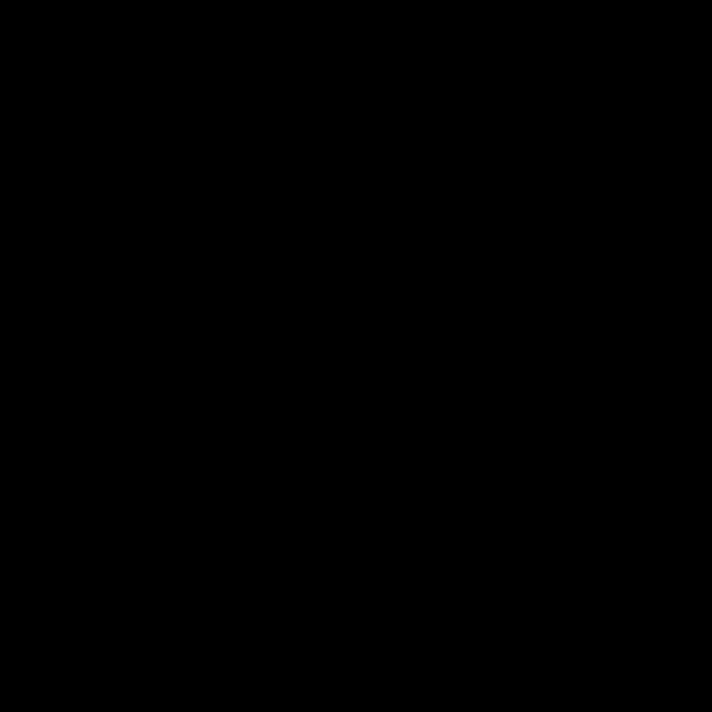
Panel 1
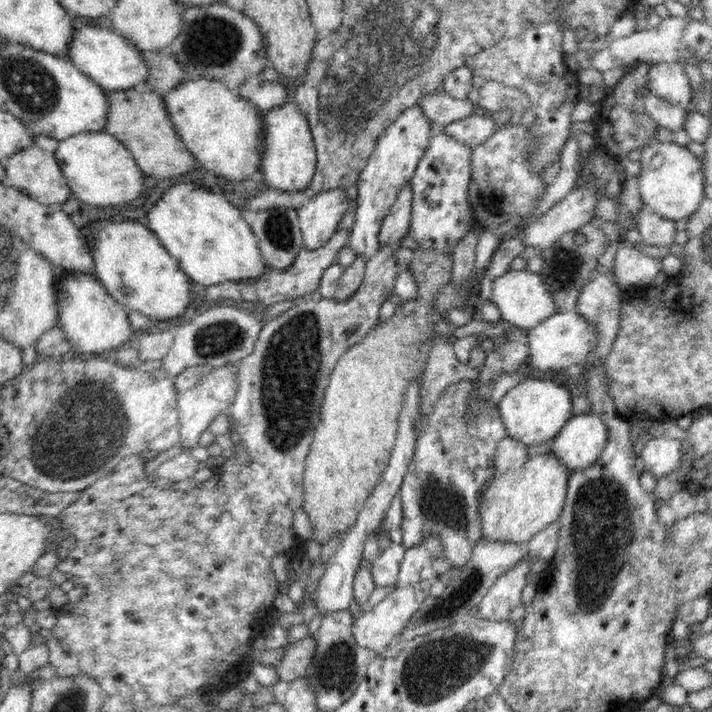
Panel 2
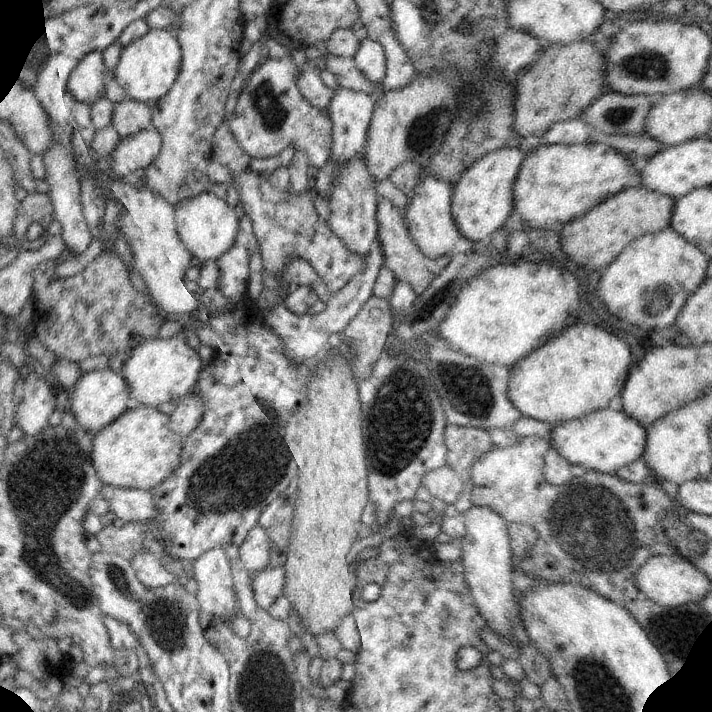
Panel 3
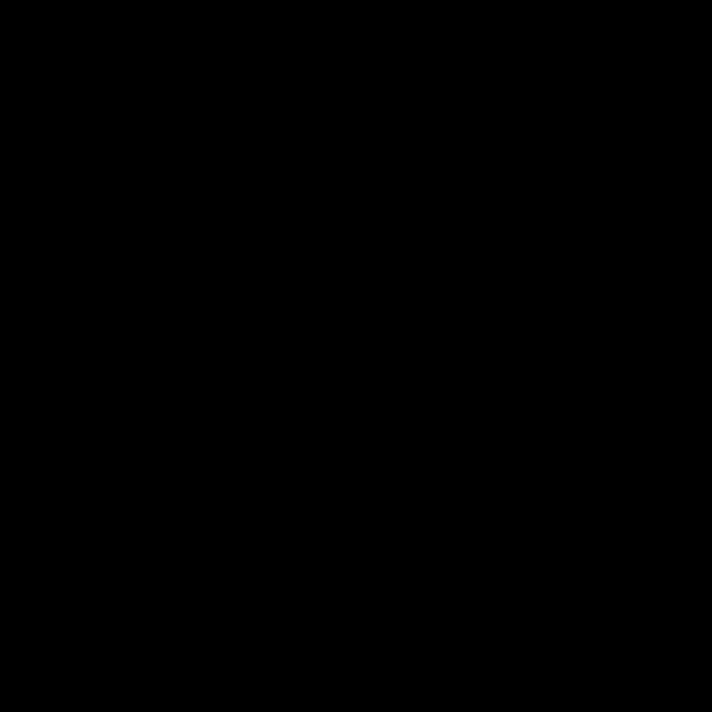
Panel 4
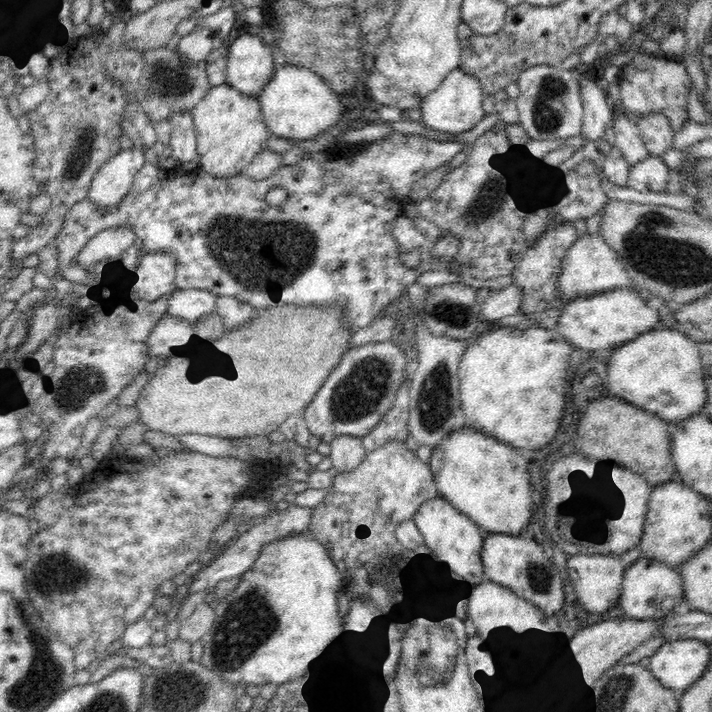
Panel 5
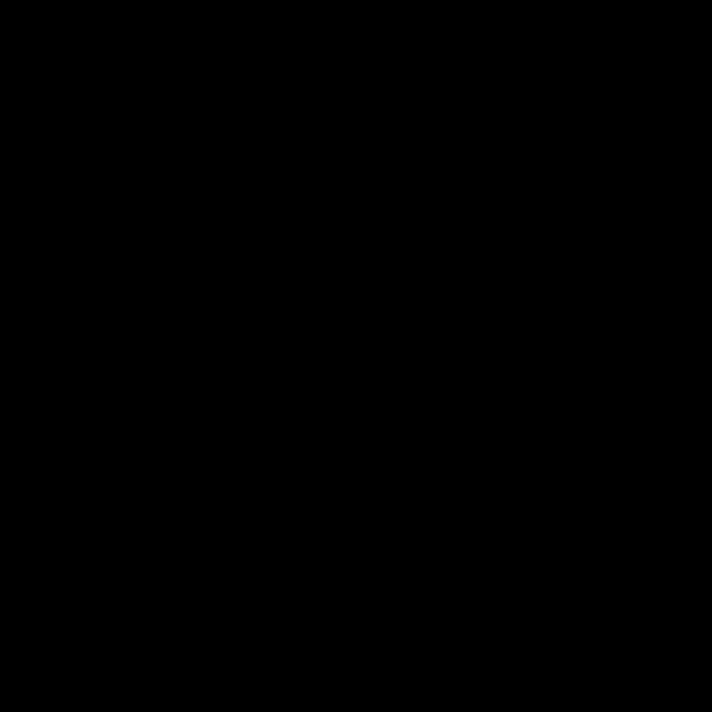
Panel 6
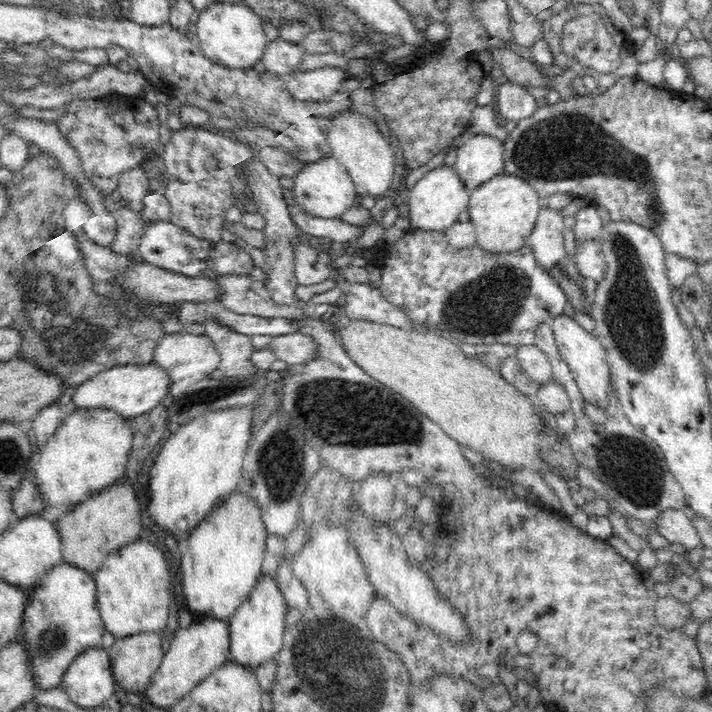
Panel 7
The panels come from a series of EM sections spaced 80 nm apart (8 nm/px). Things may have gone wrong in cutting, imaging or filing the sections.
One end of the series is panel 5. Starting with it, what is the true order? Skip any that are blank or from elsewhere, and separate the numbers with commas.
5, 3, 7, 2

